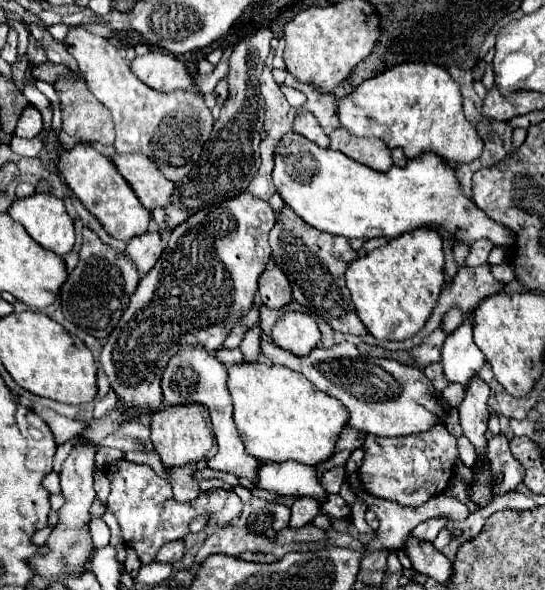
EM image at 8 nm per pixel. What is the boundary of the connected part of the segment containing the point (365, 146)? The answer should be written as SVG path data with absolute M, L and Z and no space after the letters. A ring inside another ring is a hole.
M337 128L329 134L331 140L331 150L339 150L345 156L363 162L365 166L377 170L377 172L387 172L393 166L391 160L391 150L387 148L387 144L383 144L381 140L375 138L357 138L351 132L347 132L345 128Z

